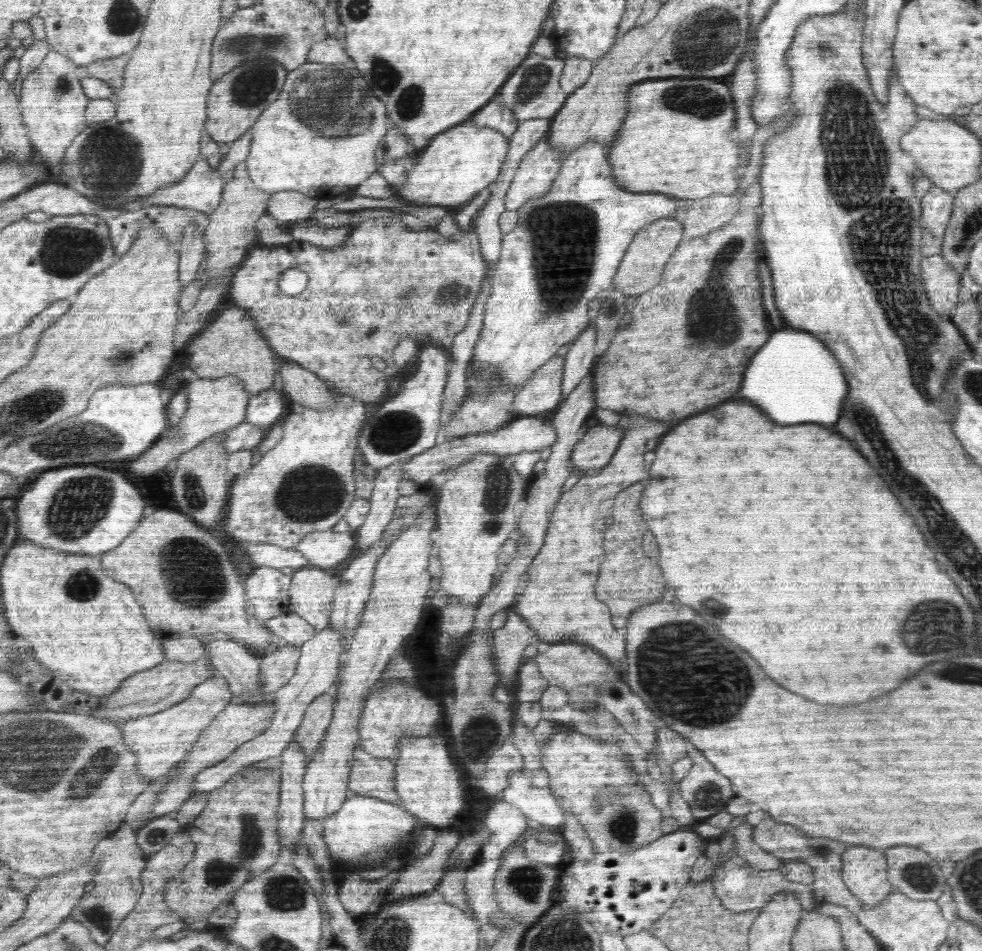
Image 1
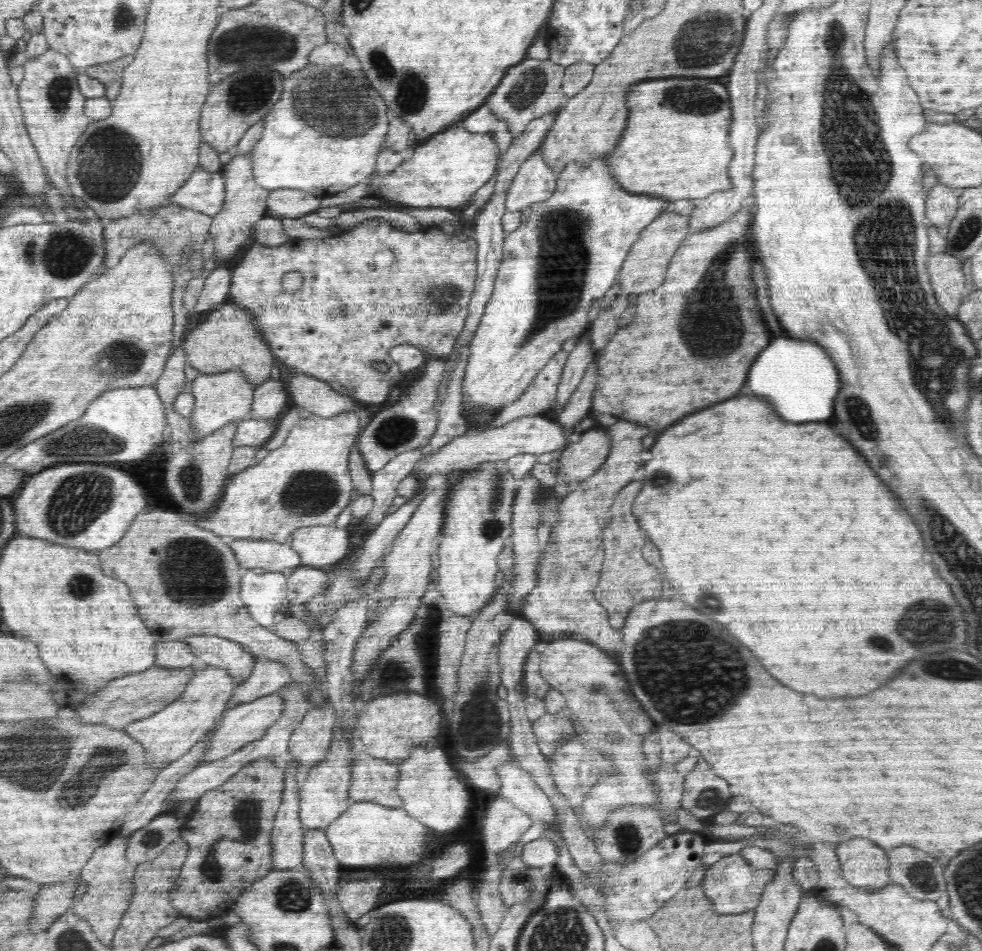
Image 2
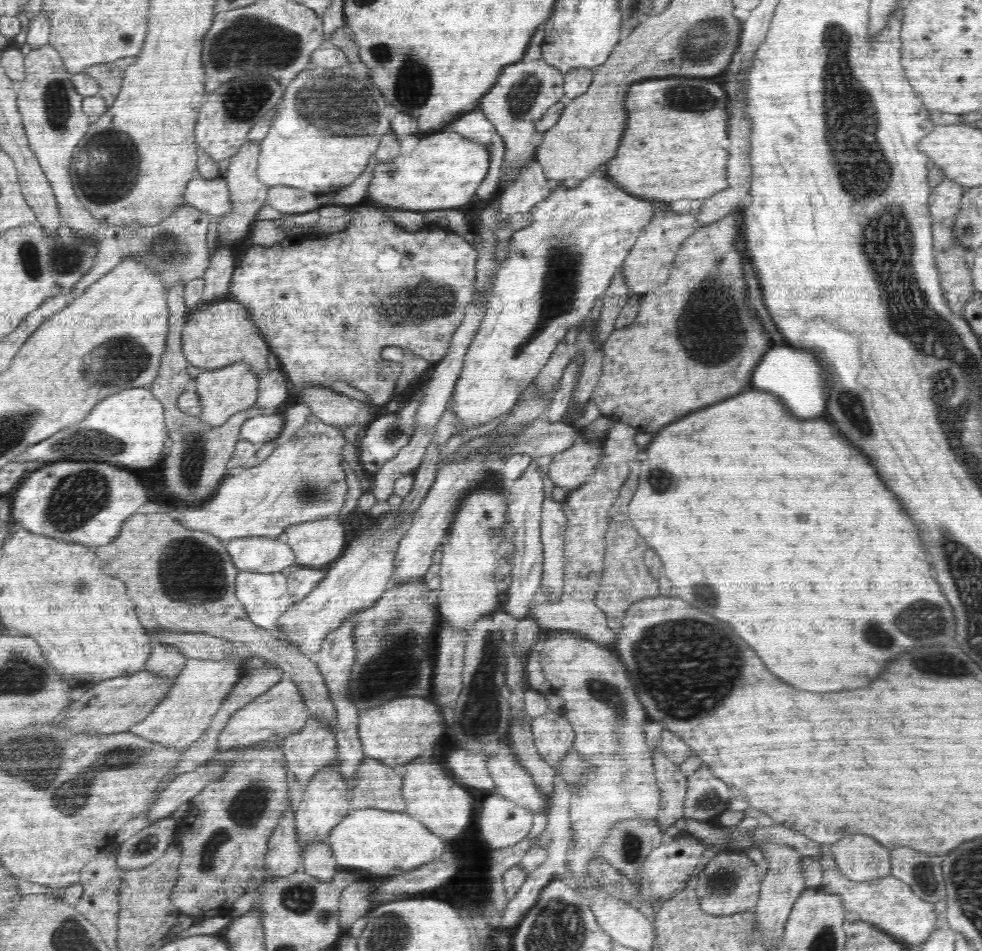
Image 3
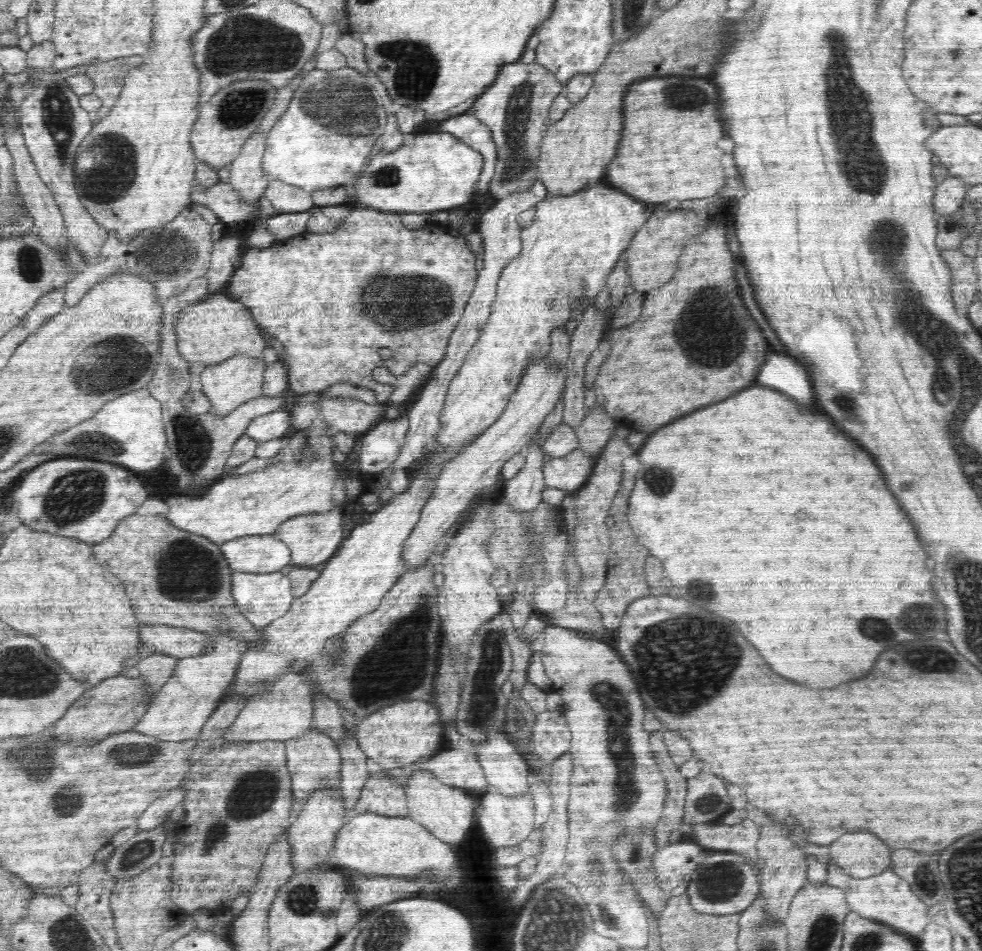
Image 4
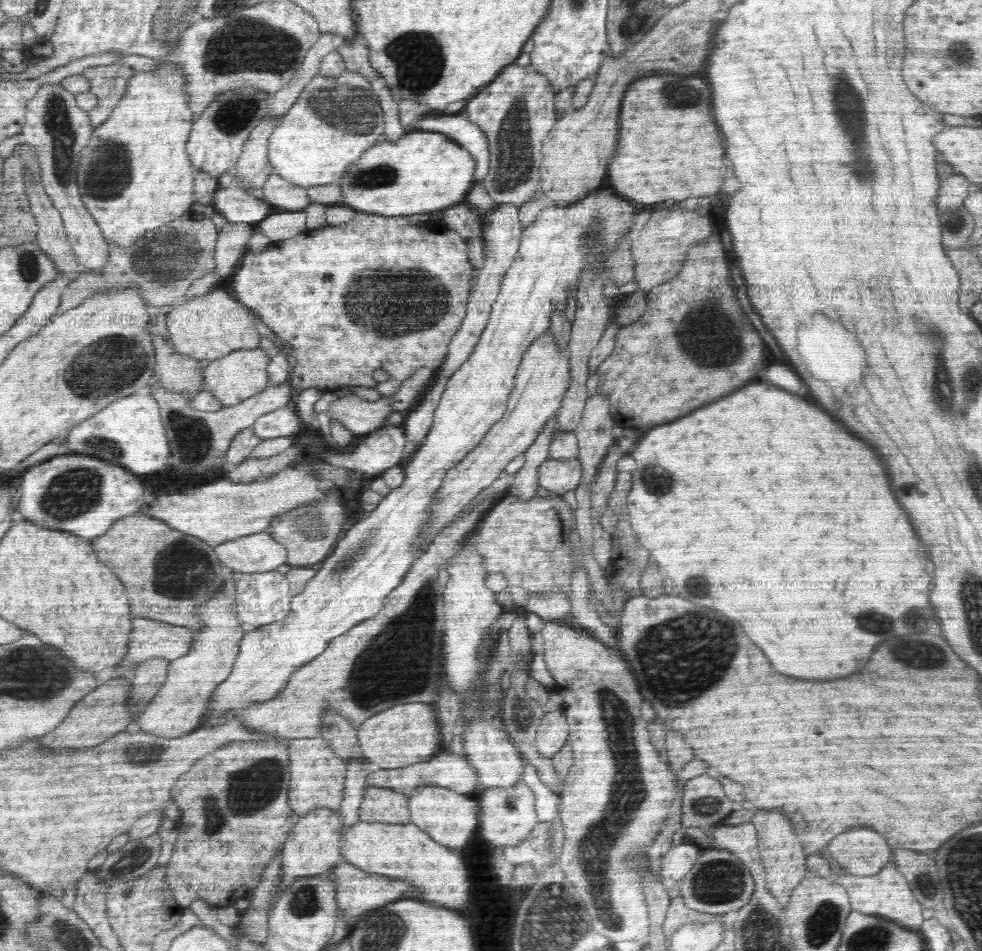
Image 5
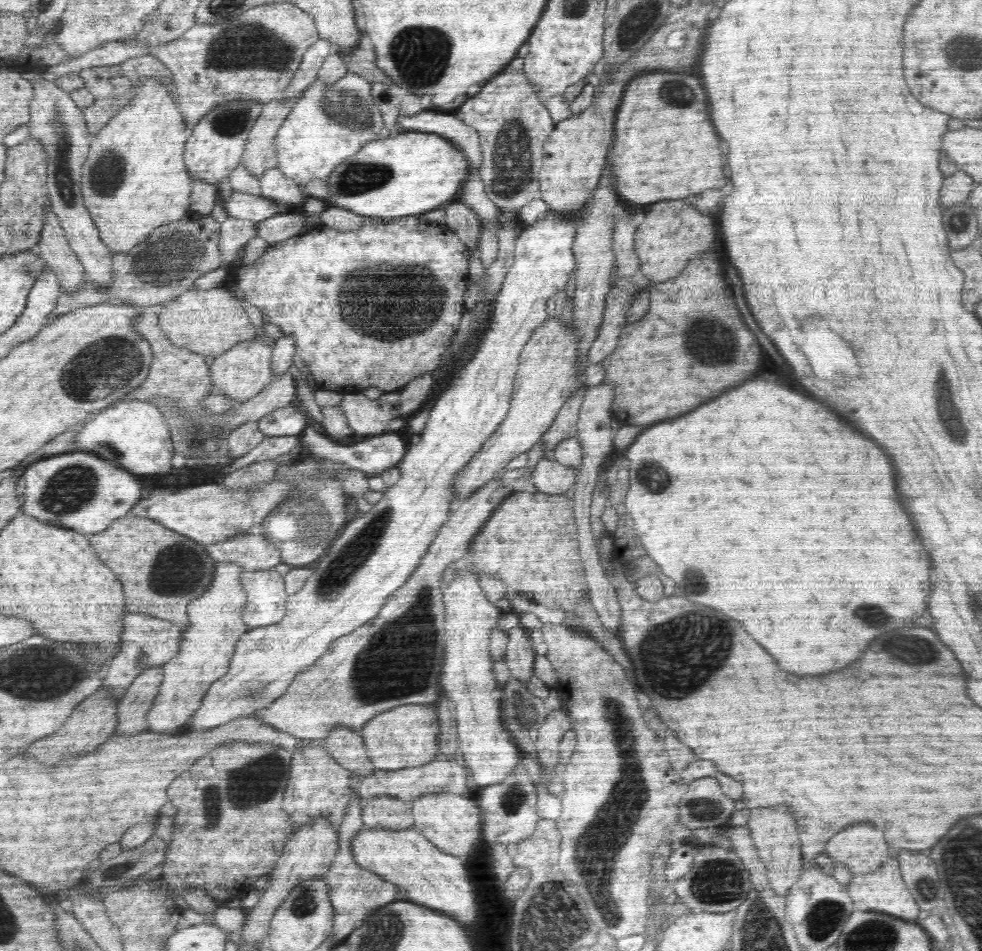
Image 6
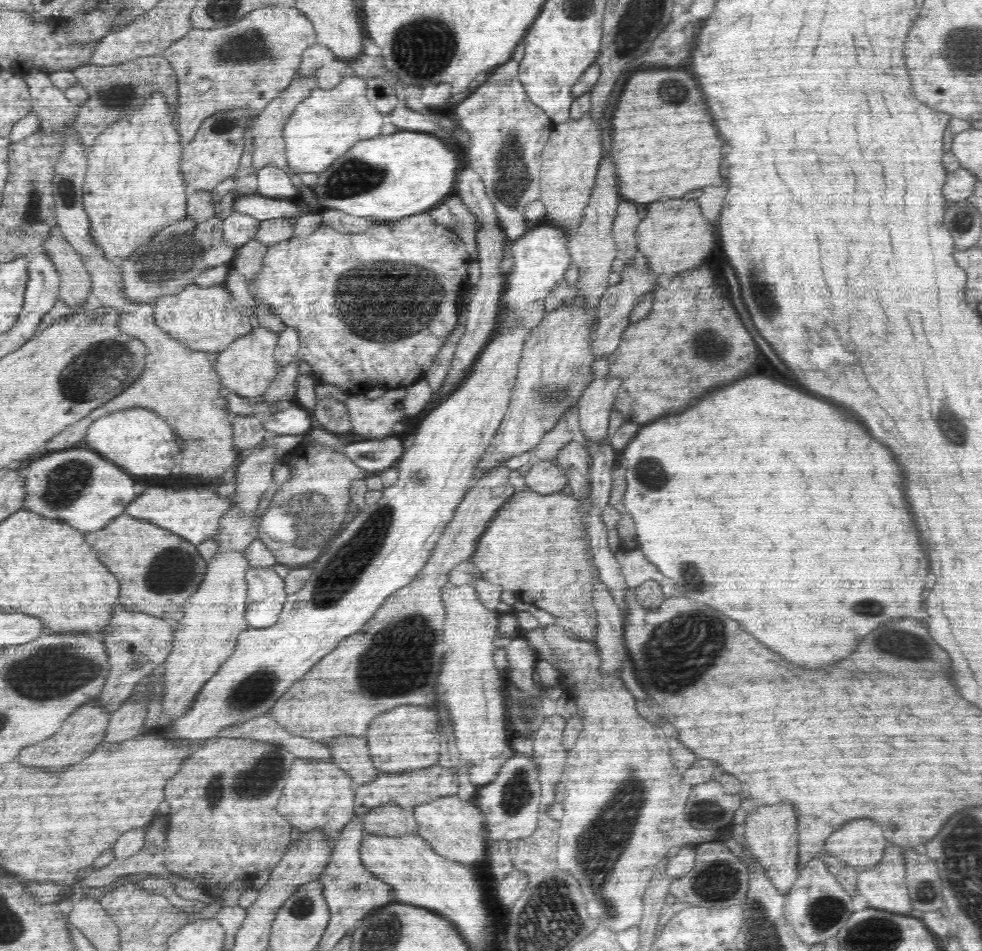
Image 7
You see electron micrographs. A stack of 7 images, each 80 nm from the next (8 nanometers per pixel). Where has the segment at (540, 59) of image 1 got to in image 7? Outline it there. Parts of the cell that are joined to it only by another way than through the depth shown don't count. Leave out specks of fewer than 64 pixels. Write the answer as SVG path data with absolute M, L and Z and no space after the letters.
M517 78L504 82L486 81L475 91L469 92L462 102L456 103L454 114L458 118L456 123L470 135L466 148L466 164L470 164L483 181L486 194L493 202L500 228L512 242L522 238L532 226L525 217L526 205L540 198L540 156L556 124L548 118L544 110L529 99L523 84Z

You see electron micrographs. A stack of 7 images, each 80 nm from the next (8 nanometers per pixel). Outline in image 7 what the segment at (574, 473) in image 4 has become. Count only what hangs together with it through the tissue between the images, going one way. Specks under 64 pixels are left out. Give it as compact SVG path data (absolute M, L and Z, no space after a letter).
M534 460L526 476L523 476L530 491L552 494L561 491L567 484L563 470L553 461Z

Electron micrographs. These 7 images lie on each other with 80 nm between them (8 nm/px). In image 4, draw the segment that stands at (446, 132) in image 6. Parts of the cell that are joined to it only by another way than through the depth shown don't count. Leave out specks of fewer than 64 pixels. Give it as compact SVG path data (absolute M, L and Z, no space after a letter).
M462 114L456 118L448 118L446 122L436 122L427 128L438 128L438 131L449 132L466 143L472 150L478 150L484 158L476 192L488 194L489 185L495 171L496 146L492 142L492 134L483 122L478 122L470 114Z

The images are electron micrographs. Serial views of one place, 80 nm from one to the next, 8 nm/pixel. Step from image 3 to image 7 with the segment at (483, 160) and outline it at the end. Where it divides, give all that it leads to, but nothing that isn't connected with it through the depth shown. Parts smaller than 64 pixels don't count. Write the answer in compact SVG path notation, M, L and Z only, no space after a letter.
M404 130L398 134L361 140L340 156L338 162L334 162L334 166L328 166L324 172L318 174L313 192L320 206L324 208L336 208L346 214L369 219L398 220L430 210L455 194L456 173L460 168L460 160L456 154L458 152L449 143L430 133L420 134L420 132Z

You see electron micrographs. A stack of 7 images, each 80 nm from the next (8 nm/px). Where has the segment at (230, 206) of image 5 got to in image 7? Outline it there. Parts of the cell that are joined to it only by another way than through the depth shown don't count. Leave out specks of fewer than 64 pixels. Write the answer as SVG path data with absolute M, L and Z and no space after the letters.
M238 195L234 199L233 211L250 215L259 221L282 217L297 218L319 212L302 208L294 202L288 202L288 199L273 199L264 195Z

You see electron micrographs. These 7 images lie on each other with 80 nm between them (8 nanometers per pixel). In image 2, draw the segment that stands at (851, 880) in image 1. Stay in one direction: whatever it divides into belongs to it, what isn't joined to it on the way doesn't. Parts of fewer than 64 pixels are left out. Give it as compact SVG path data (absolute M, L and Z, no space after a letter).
M866 838L839 842L835 853L843 878L859 890L876 892L890 884L889 860L882 847Z

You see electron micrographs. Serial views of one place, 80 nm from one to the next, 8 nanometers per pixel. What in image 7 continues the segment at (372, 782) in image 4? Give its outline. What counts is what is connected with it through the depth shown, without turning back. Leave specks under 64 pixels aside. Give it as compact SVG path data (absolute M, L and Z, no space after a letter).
M393 802L380 804L368 810L364 817L363 830L374 836L404 836L417 832L418 823L411 808L404 809Z

